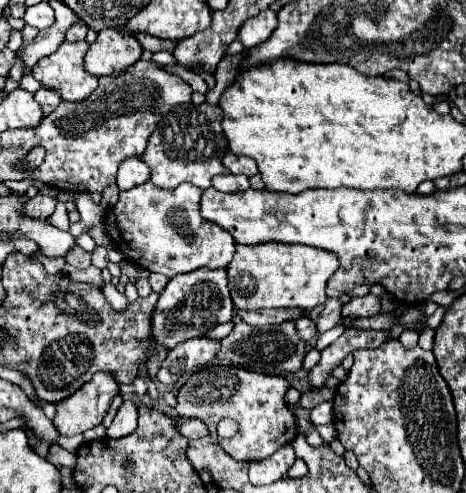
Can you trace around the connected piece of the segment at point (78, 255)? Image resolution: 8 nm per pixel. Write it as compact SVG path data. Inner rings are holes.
M79 245L75 247L75 251L71 251L71 259L67 259L67 263L71 263L77 269L87 269L91 265L91 253L83 251Z

